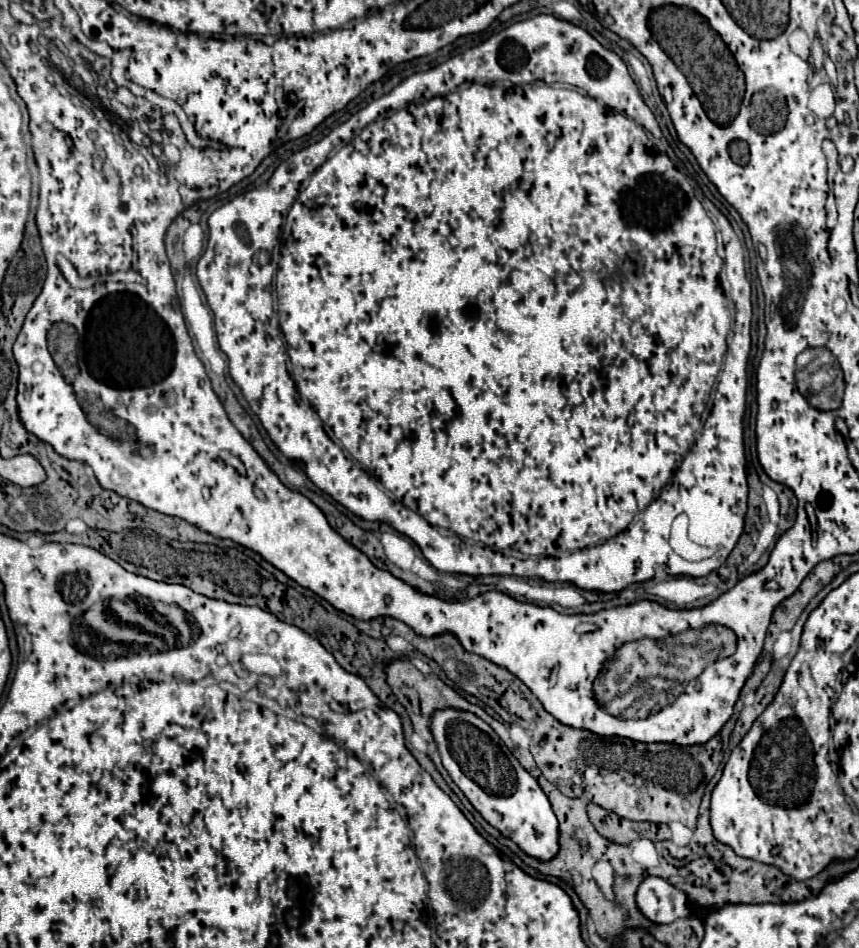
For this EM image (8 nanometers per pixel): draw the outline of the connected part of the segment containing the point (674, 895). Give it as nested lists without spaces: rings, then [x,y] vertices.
[[[647,877],[639,885],[637,905],[655,923],[673,923],[690,914],[687,895],[659,877]]]

